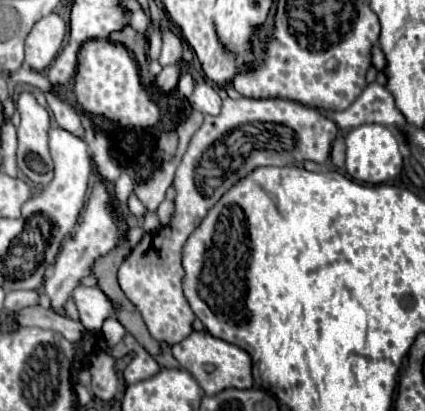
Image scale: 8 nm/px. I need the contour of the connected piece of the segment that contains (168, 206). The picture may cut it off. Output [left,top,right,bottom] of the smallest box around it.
[158,184,176,226]

